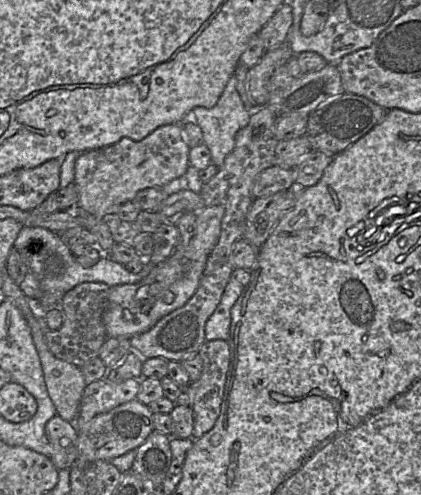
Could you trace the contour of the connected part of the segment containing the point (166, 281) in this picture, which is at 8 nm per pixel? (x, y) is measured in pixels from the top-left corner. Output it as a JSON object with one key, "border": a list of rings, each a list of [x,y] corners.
{"border":[[[222,205],[204,207],[197,213],[195,234],[184,250],[174,250],[140,282],[111,287],[108,306],[103,315],[108,338],[132,338],[142,334],[161,318],[187,303],[197,290],[207,259],[218,242],[224,213]]]}

